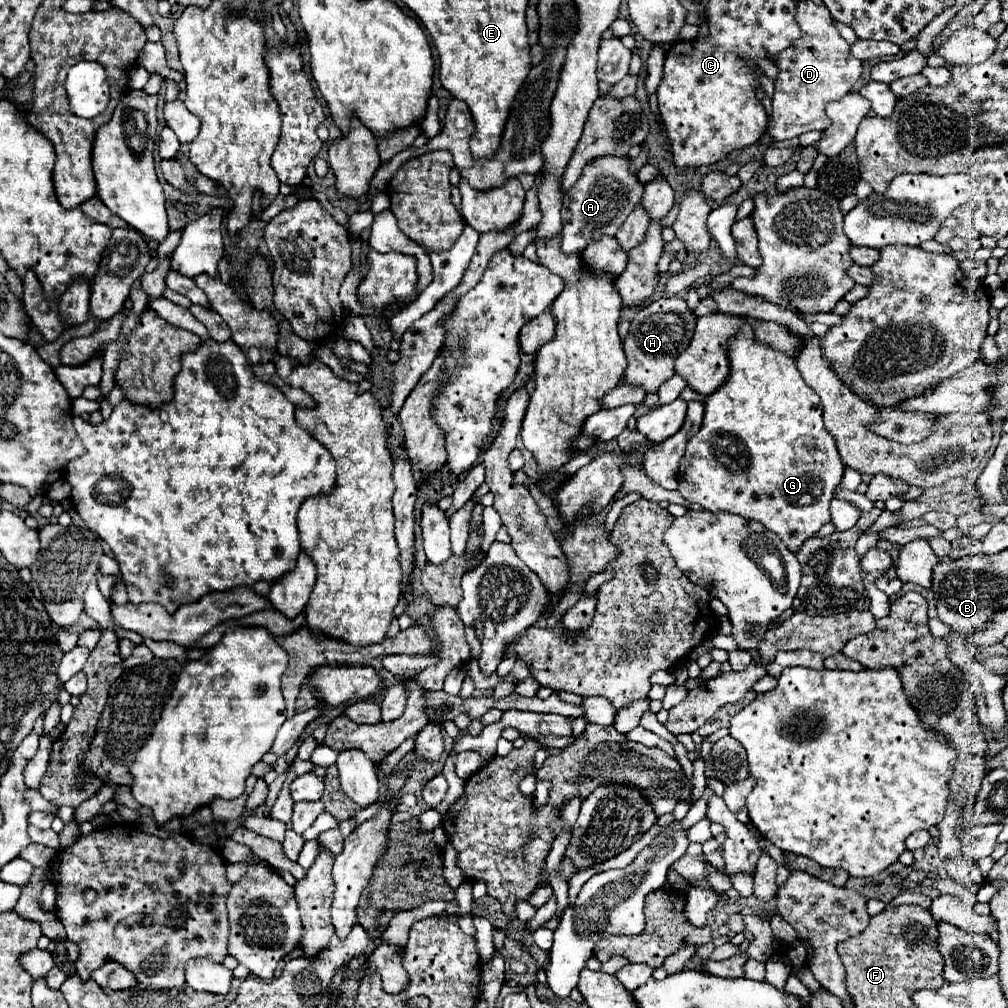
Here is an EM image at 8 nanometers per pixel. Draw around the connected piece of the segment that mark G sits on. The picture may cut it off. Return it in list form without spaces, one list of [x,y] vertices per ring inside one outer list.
[[[742,325],[740,333],[730,339],[730,377],[728,377],[726,385],[722,385],[716,393],[706,397],[704,405],[706,405],[706,413],[704,413],[702,429],[688,441],[686,453],[682,457],[680,475],[678,475],[680,483],[688,483],[694,489],[678,489],[678,491],[682,493],[682,497],[688,503],[698,503],[698,505],[702,505],[708,511],[728,511],[728,513],[734,513],[734,515],[742,515],[746,519],[762,521],[762,525],[766,525],[770,531],[774,531],[786,543],[786,547],[792,553],[796,553],[806,539],[814,537],[820,531],[820,527],[830,521],[830,499],[834,497],[834,491],[840,485],[842,475],[844,475],[844,465],[842,465],[842,461],[838,457],[838,449],[834,449],[834,437],[830,437],[830,433],[826,433],[824,423],[822,423],[820,397],[814,393],[814,389],[810,389],[802,381],[794,357],[786,357],[786,355],[770,349],[768,345],[758,345],[754,341],[754,331],[748,325]]]

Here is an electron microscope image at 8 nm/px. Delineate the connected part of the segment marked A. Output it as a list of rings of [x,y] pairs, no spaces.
[[[602,155],[594,161],[586,163],[578,181],[568,189],[564,205],[562,205],[562,241],[560,249],[566,255],[582,253],[592,241],[600,237],[614,237],[626,217],[634,211],[640,203],[644,193],[644,185],[640,183],[638,175],[630,171],[630,157],[616,157],[616,155]]]

